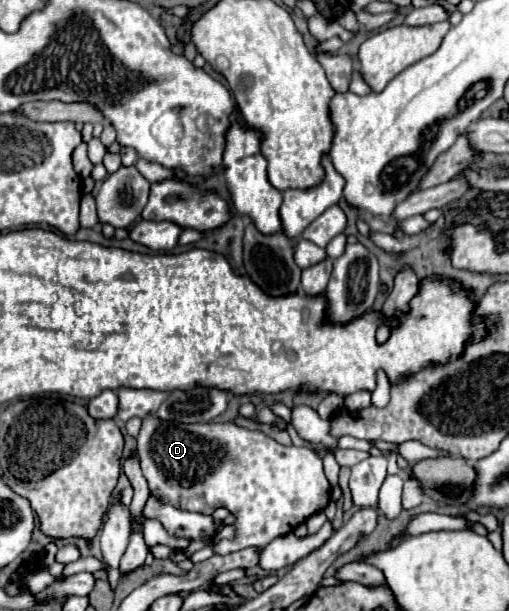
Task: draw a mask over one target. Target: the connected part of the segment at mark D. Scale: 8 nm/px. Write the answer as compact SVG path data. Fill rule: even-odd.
M147 416L143 418L143 426L141 426L141 432L139 432L139 438L137 438L137 452L139 452L139 462L141 462L141 468L143 468L143 476L149 484L149 492L155 492L155 496L159 496L159 500L167 500L167 504L175 504L175 508L183 508L187 512L203 512L205 516L211 516L217 508L227 508L229 514L235 516L235 536L231 540L223 538L219 540L217 544L213 544L213 552L215 554L231 554L231 552L239 552L243 548L257 548L257 550L263 550L271 540L279 538L279 536L285 536L289 532L293 532L299 524L303 524L309 516L325 510L325 506L329 504L329 494L331 494L331 486L325 478L325 472L323 472L323 462L319 456L315 456L309 448L305 446L283 446L279 444L277 440L273 440L271 436L267 436L265 432L261 430L249 430L249 428L243 428L243 426L237 426L235 422L211 422L211 424L175 424L175 422L163 422L159 420L157 416Z

